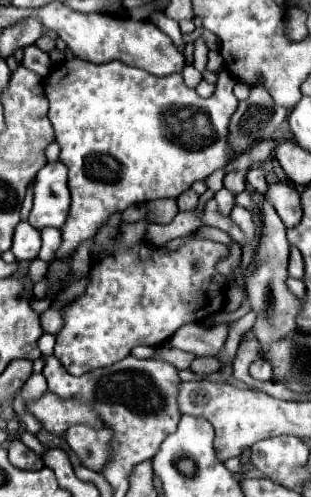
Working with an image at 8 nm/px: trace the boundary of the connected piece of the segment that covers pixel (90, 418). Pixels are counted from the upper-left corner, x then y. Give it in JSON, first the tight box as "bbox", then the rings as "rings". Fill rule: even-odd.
{"bbox":[27,391,105,435],"rings":[[[47,391],[41,399],[27,403],[29,413],[33,413],[43,427],[53,435],[63,435],[65,429],[77,423],[89,423],[93,427],[103,427],[105,423],[91,413],[87,405],[79,405],[77,401],[63,401],[55,397],[51,391]]]}

